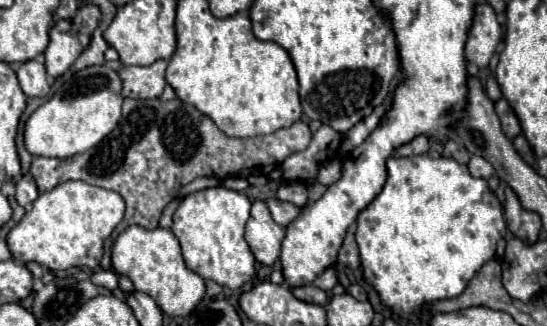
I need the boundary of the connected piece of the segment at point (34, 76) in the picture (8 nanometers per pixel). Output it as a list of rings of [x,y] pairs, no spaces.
[[[32,60],[32,62],[24,62],[18,68],[18,82],[20,88],[26,96],[30,98],[44,98],[50,92],[50,84],[46,80],[46,68],[42,64],[42,60]]]

